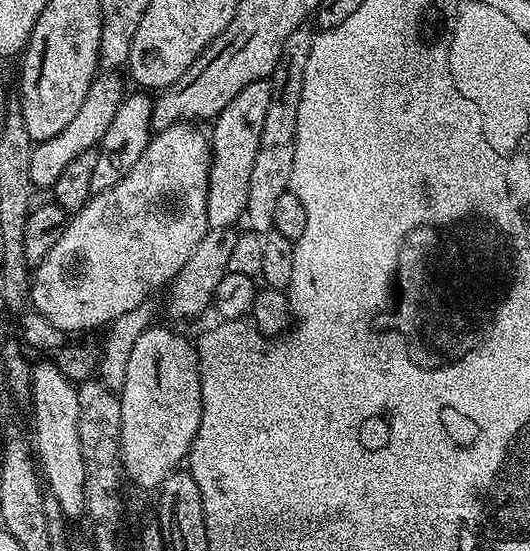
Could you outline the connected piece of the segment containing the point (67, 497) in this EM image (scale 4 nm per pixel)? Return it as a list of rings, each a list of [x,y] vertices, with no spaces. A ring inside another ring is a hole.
[[[55,362],[36,363],[32,368],[33,399],[32,435],[34,455],[42,470],[47,490],[58,499],[62,513],[69,520],[81,518],[84,510],[84,482],[86,465],[83,464],[82,446],[79,441],[80,405],[77,384],[67,379]]]

